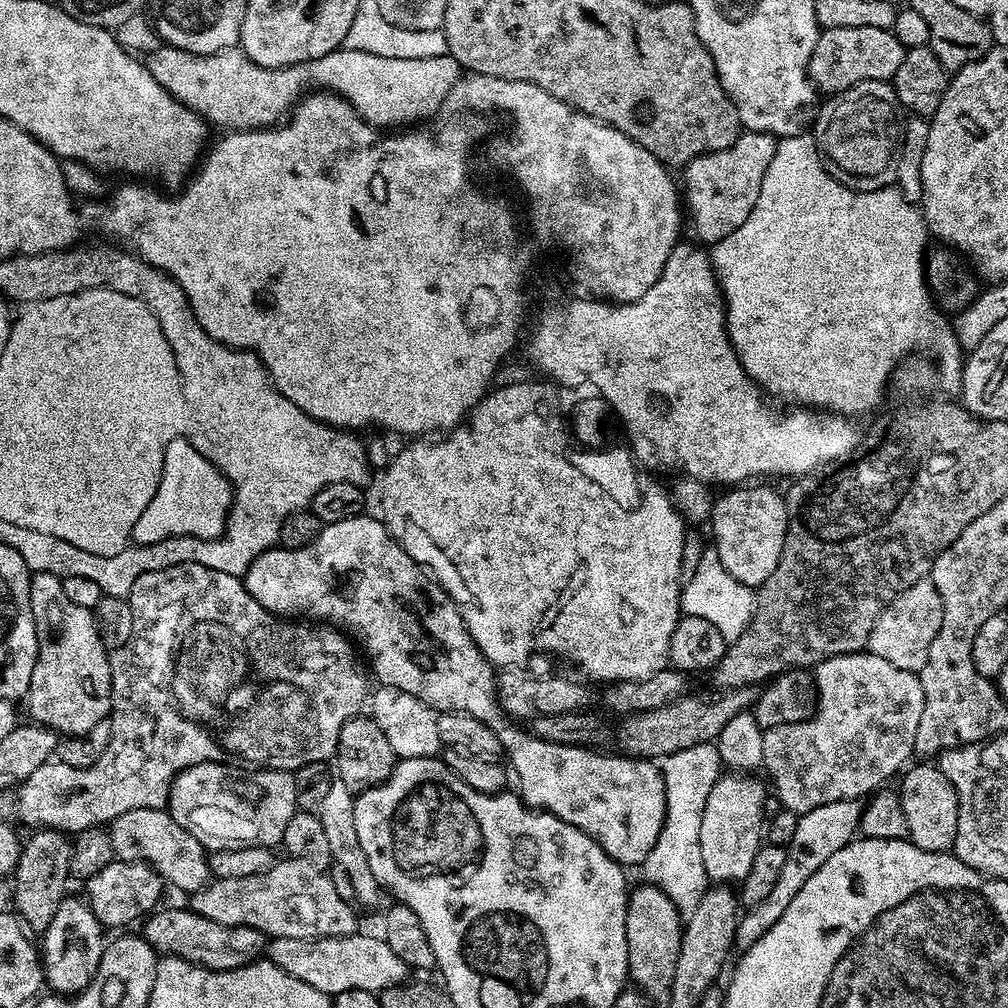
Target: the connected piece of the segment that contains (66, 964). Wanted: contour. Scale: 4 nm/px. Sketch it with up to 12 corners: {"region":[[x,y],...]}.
{"region":[[66,896],[42,933],[47,987],[79,994],[106,947],[80,897]]}

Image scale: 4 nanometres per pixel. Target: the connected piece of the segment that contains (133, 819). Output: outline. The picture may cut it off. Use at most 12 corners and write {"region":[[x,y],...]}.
{"region":[[164,808],[126,810],[106,828],[116,856],[197,892],[209,853]]}

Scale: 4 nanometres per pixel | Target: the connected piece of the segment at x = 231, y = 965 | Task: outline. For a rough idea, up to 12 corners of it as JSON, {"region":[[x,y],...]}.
{"region":[[191,907],[153,911],[144,941],[215,972],[253,964],[263,932]]}

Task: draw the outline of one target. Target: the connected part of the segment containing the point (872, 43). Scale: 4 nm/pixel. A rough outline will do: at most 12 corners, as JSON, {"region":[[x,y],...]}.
{"region":[[825,28],[808,79],[824,94],[891,81],[906,49],[886,28]]}

